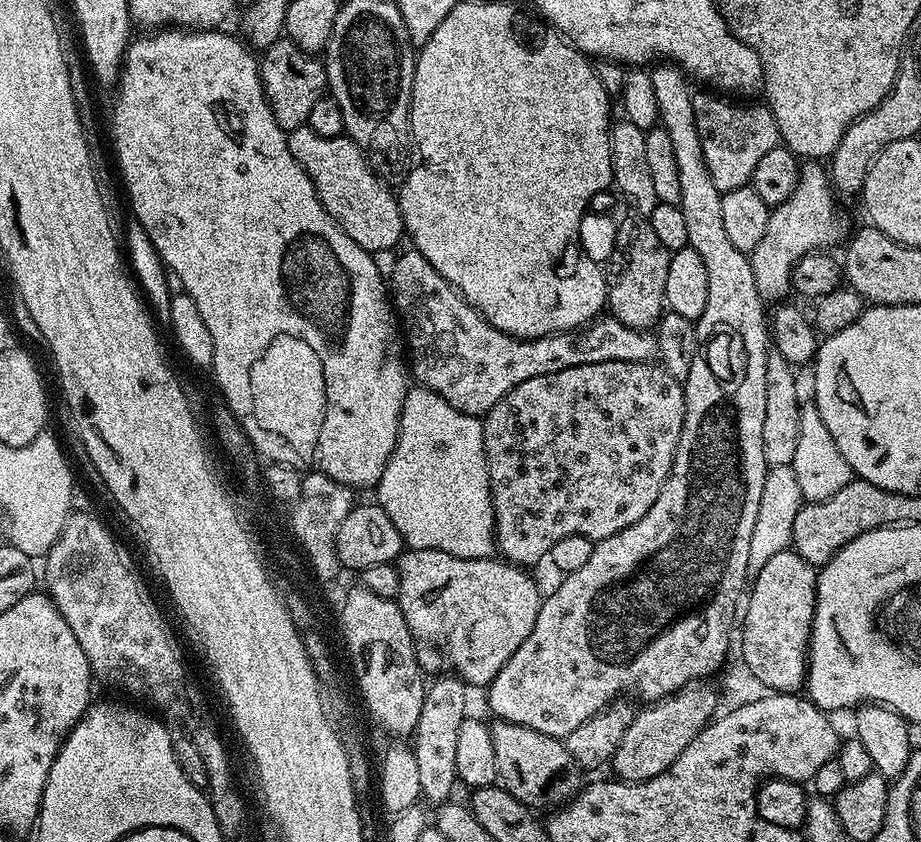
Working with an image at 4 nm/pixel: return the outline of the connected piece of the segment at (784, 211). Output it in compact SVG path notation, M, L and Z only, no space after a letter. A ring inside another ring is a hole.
M808 162L801 167L800 180L794 186L794 194L769 211L766 234L762 234L762 242L758 242L750 254L754 282L758 286L761 300L765 302L780 302L787 297L784 295L789 295L792 271L803 256L811 252L832 250L840 239L843 241L849 235L850 227L840 217L840 208L836 205L838 196L832 187L829 173L825 169L823 172L820 167L816 162Z

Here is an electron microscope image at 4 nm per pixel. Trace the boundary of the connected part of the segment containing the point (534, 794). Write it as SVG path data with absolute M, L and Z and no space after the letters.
M497 719L495 723L491 725L491 729L494 738L494 760L498 762L498 780L511 796L518 798L533 810L541 810L540 808L552 810L567 804L580 791L582 769L578 762L574 762L570 750L566 750L563 739L547 736L538 730L530 730L530 726L522 726L514 722Z

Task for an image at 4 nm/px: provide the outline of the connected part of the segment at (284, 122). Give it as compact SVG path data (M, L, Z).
M281 38L275 40L269 48L263 49L260 61L260 81L268 99L274 122L289 133L298 126L308 123L310 110L314 102L325 95L328 87L328 75L324 61L319 55L302 50L293 40Z

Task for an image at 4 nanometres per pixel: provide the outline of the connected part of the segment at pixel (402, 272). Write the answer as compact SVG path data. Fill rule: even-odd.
M407 250L408 252L400 252L394 262L394 274L390 278L390 300L394 305L395 311L398 313L399 323L402 325L403 335L406 337L406 348L410 353L410 372L414 377L417 385L436 392L442 398L446 398L446 402L450 406L454 406L454 410L462 410L462 414L467 416L475 416L483 418L488 415L490 409L502 398L506 398L506 394L510 394L510 390L514 386L518 386L522 382L530 382L530 378L538 378L542 374L558 374L558 370L570 370L570 366L582 366L590 362L606 362L607 360L621 360L622 362L652 362L657 359L656 337L651 331L645 330L639 332L630 326L626 326L622 322L618 322L610 314L601 315L592 321L591 324L585 324L582 328L577 328L571 332L558 332L554 336L543 336L537 340L519 340L516 336L506 334L502 330L498 330L494 326L490 326L490 322L486 322L486 318L482 318L482 314L477 308L471 308L466 303L463 296L446 282L446 278L442 278L442 274L438 274L438 270L434 270L434 266L430 266L430 262L426 262L426 258L420 252L415 250Z

